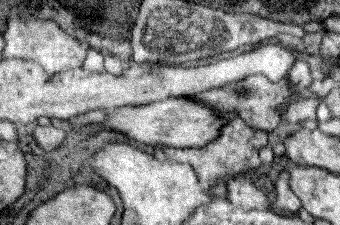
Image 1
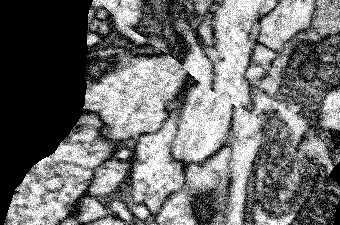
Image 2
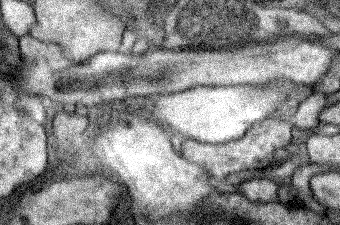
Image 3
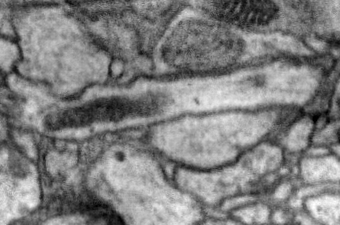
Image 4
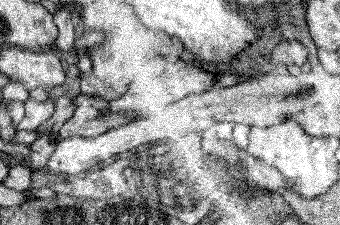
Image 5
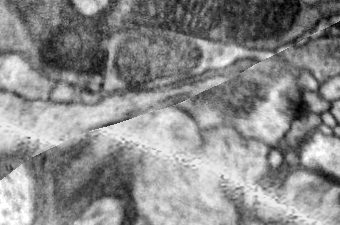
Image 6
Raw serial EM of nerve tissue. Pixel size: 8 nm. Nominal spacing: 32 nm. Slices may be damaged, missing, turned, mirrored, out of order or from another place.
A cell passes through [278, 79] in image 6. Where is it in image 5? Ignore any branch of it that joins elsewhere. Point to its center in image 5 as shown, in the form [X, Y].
[85, 121]

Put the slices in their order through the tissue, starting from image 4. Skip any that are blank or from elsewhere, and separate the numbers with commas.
4, 3, 5, 1, 2, 6

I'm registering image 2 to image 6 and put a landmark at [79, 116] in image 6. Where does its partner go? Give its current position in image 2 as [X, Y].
[231, 61]

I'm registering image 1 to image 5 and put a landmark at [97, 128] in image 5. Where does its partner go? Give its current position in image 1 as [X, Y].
[251, 89]

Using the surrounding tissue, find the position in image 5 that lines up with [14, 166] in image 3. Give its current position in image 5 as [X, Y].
[336, 4]

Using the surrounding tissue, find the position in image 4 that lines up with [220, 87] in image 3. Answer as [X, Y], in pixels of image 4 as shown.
[209, 114]

